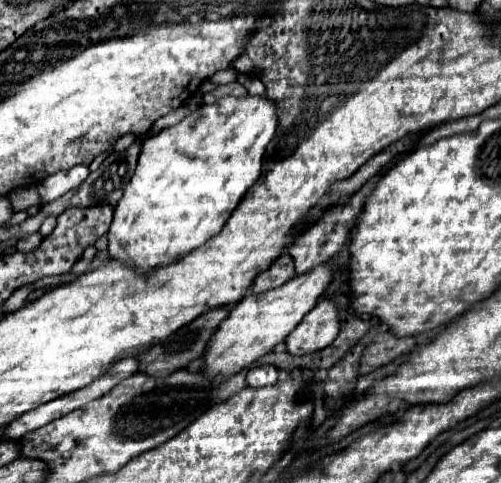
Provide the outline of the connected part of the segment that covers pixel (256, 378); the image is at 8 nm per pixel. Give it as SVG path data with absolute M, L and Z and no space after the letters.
M258 365L258 367L252 367L248 371L246 381L248 381L250 387L274 385L278 381L278 369L274 365Z

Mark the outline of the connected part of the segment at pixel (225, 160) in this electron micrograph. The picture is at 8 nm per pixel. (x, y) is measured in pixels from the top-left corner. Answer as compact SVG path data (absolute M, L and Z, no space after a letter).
M220 97L212 105L200 105L178 125L162 129L158 135L144 139L138 167L126 187L126 193L114 209L114 221L108 233L108 253L114 259L132 263L138 271L162 267L184 253L204 245L222 231L232 211L238 207L248 189L262 173L264 149L278 127L278 105L268 97Z

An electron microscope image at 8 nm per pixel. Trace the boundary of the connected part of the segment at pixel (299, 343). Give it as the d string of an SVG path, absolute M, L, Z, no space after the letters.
M322 299L286 337L286 351L292 355L306 355L324 349L340 333L338 305L330 299Z

